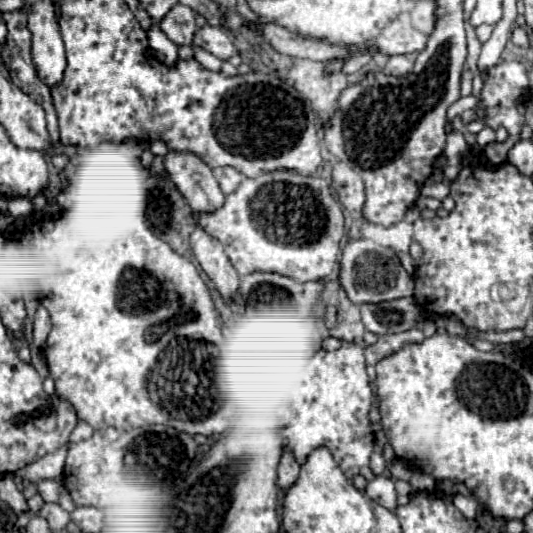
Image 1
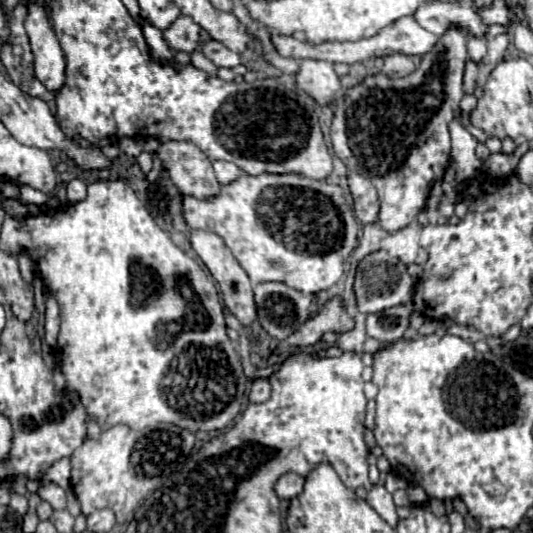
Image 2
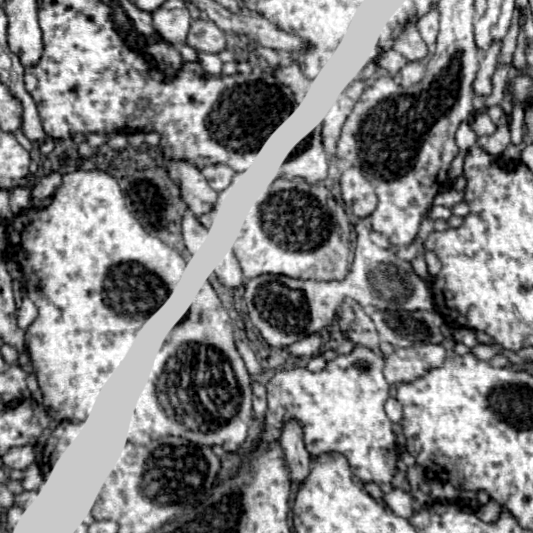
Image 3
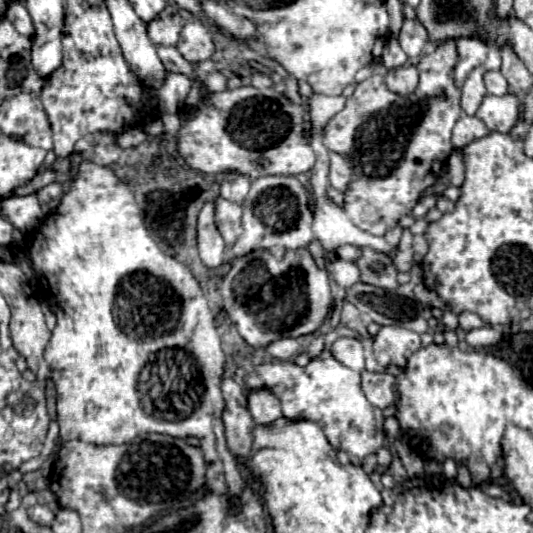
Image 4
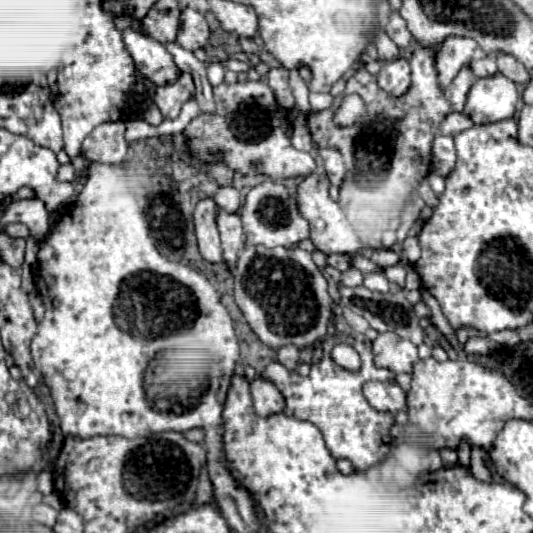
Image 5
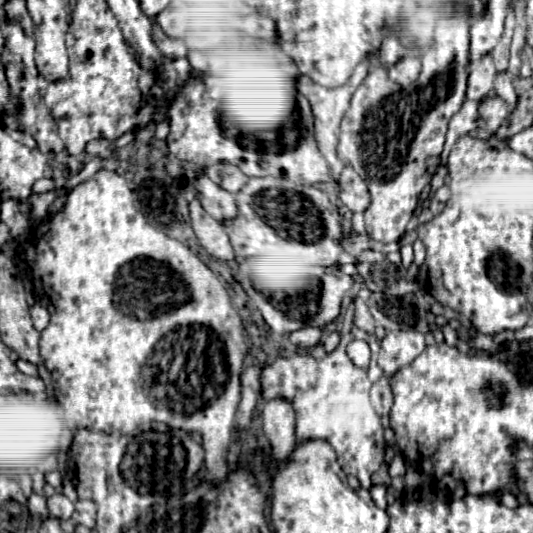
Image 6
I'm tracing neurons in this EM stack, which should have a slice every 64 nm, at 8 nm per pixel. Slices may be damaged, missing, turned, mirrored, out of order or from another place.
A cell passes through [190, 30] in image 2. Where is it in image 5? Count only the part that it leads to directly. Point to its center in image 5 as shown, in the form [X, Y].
[161, 23]

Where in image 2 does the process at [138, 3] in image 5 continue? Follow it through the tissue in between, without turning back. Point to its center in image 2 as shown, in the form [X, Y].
[157, 5]

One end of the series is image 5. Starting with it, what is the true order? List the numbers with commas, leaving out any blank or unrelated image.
5, 4, 6, 3, 1, 2

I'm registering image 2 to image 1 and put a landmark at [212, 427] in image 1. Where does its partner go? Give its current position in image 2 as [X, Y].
[214, 426]

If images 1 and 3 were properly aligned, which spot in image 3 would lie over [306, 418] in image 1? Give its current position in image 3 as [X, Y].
[319, 426]

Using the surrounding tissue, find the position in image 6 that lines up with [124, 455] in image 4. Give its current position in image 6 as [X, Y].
[129, 447]

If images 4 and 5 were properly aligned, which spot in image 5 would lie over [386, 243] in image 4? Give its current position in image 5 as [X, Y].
[383, 248]

